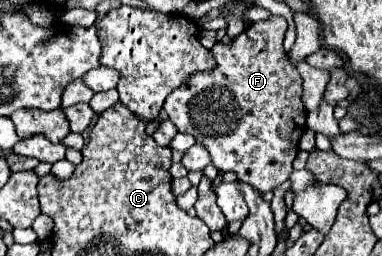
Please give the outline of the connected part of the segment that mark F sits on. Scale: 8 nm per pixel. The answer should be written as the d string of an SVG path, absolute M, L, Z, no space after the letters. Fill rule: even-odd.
M272 16L264 22L254 22L230 44L216 42L212 48L216 68L212 72L196 72L180 88L176 88L164 102L164 110L170 122L182 134L196 136L198 144L208 148L212 164L218 170L236 172L240 182L252 184L258 192L272 192L276 186L288 180L292 162L298 154L298 140L306 130L306 108L302 104L302 78L290 64L282 40L286 32L286 20Z

